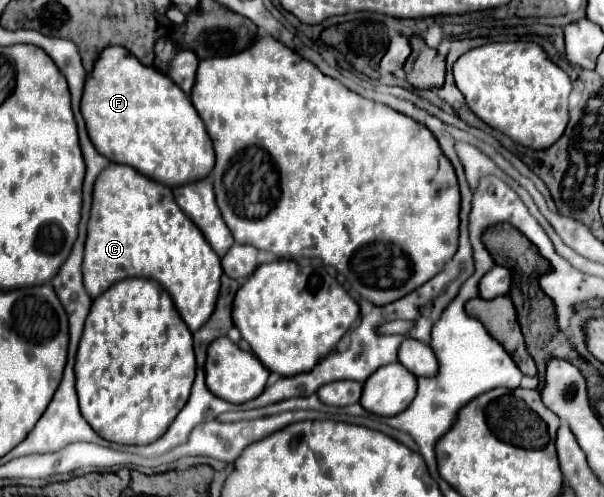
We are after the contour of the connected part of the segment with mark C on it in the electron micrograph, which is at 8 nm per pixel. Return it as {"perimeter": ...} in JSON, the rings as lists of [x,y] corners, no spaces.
{"perimeter":[[[110,163],[94,183],[82,273],[92,299],[122,277],[156,279],[174,299],[190,331],[196,331],[214,311],[222,265],[200,229],[178,209],[168,185],[150,181],[128,165]]]}

